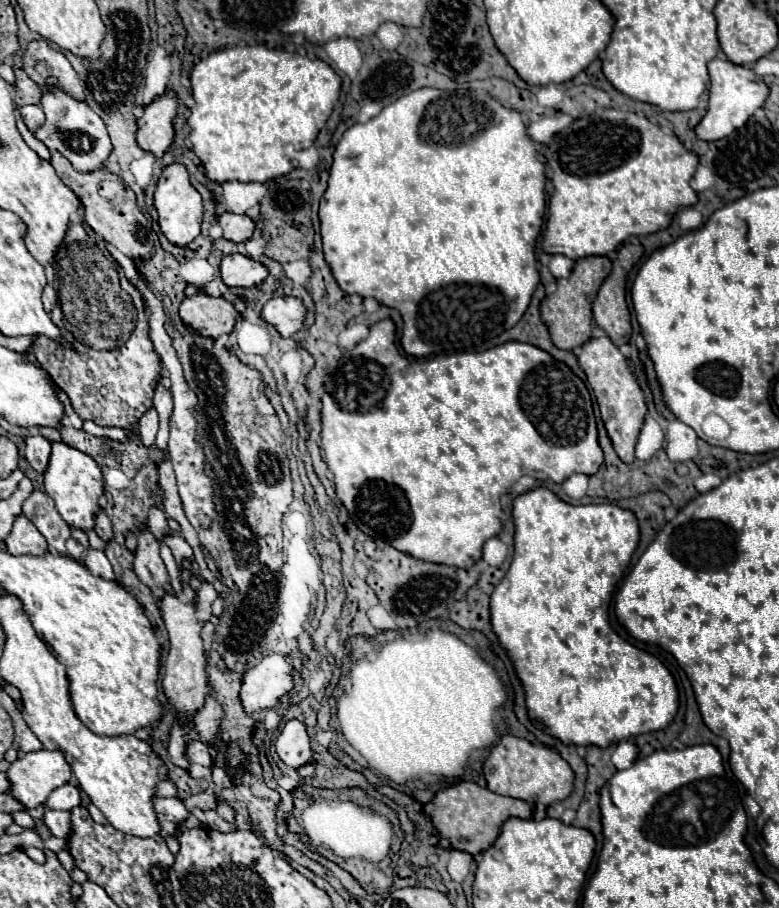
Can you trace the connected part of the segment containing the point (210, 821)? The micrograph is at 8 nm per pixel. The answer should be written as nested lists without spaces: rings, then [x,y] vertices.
[[[208,810],[204,812],[205,819],[204,825],[209,826],[209,828],[215,828],[215,830],[223,830],[223,832],[229,832],[229,830],[233,830],[233,826],[229,826],[229,824],[225,824],[215,810]]]

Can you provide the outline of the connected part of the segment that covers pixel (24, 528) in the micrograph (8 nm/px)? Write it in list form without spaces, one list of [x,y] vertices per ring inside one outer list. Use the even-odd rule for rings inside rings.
[[[23,514],[17,516],[11,534],[5,538],[5,546],[7,546],[7,552],[11,554],[21,554],[21,552],[41,552],[43,554],[47,550],[45,538]]]

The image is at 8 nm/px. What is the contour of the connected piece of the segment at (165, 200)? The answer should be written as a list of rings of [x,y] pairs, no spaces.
[[[171,164],[163,170],[163,174],[157,182],[157,188],[155,188],[153,204],[159,214],[159,230],[171,244],[183,248],[199,236],[201,218],[203,218],[203,204],[201,204],[199,192],[191,186],[189,174],[183,164]]]

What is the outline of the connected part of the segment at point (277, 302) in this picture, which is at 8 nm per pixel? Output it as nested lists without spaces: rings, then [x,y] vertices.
[[[293,296],[271,298],[261,310],[261,318],[271,324],[281,336],[293,336],[303,326],[305,308],[303,302]]]

